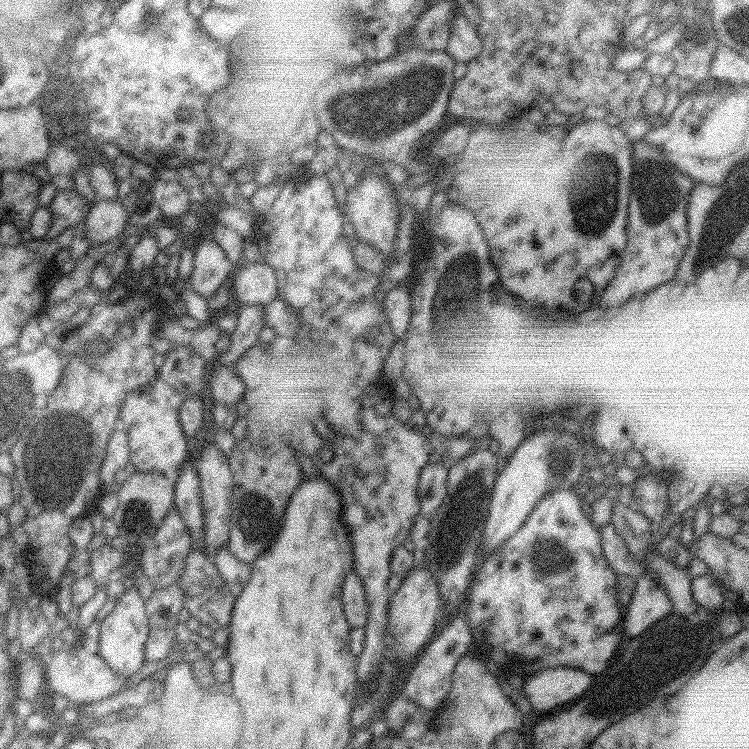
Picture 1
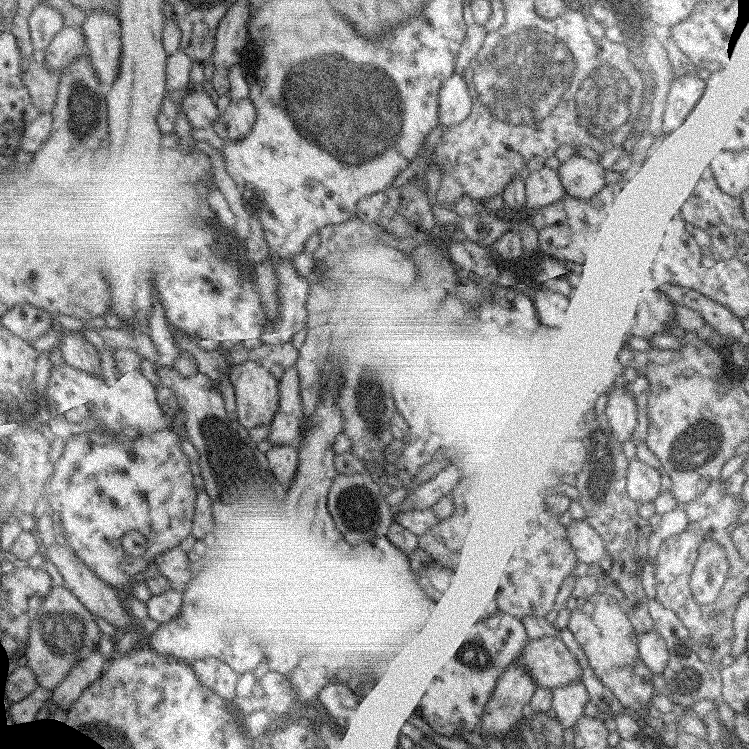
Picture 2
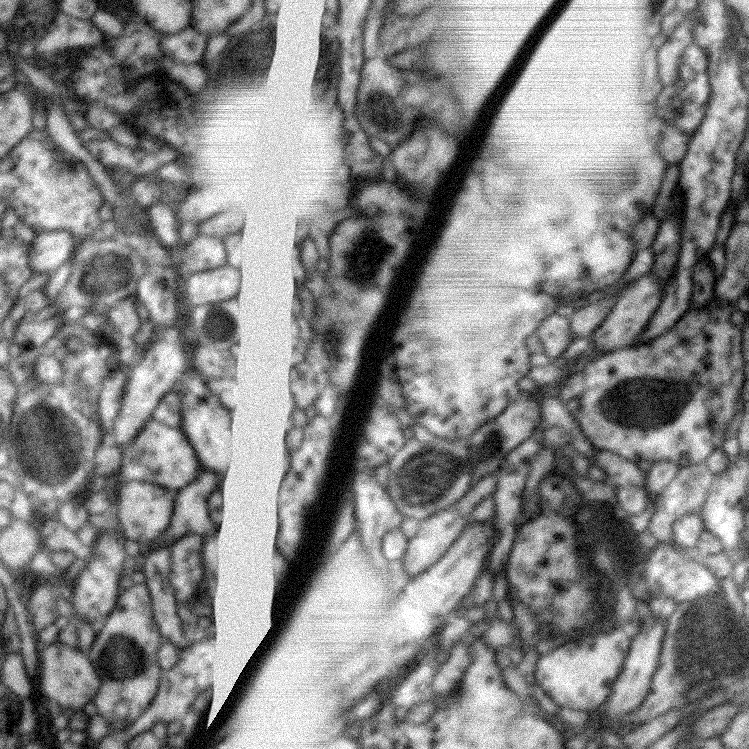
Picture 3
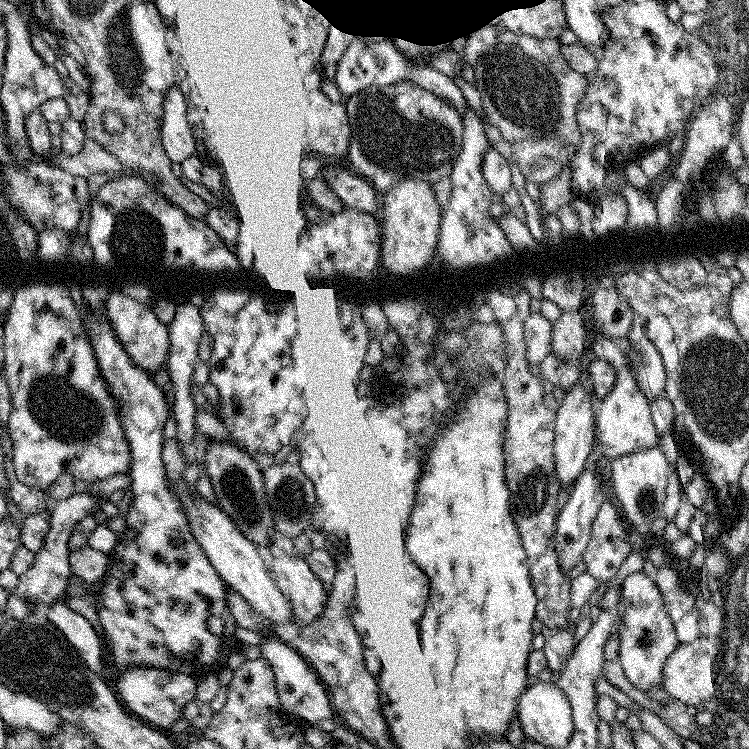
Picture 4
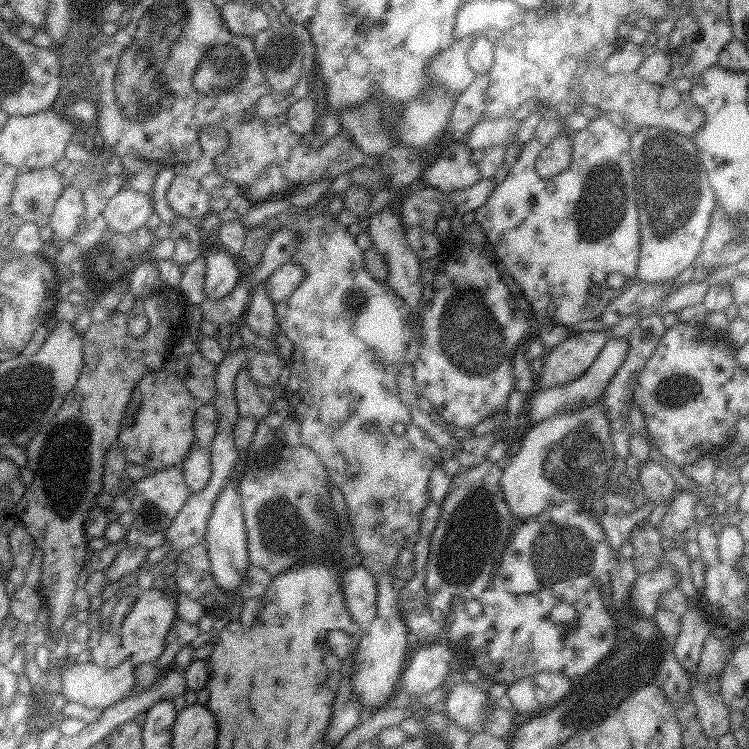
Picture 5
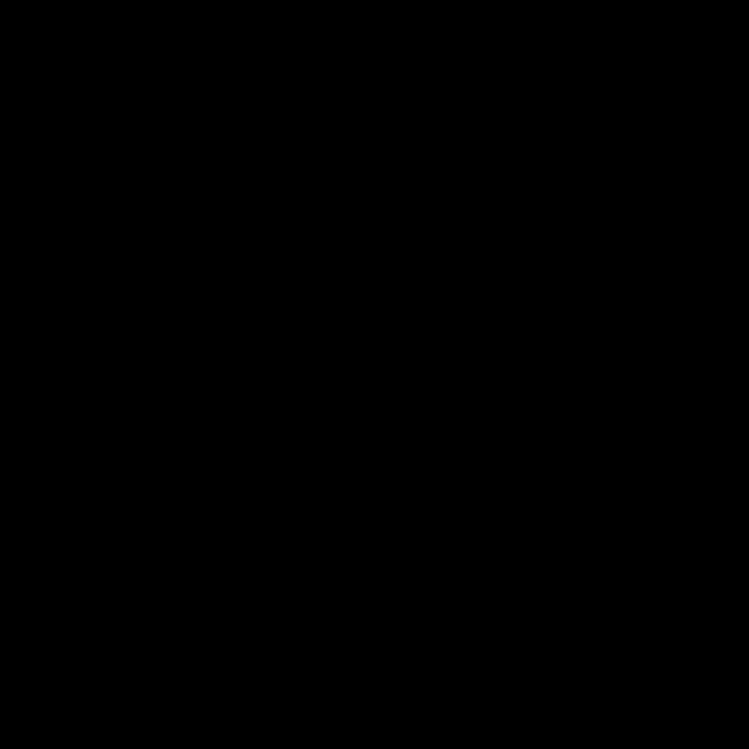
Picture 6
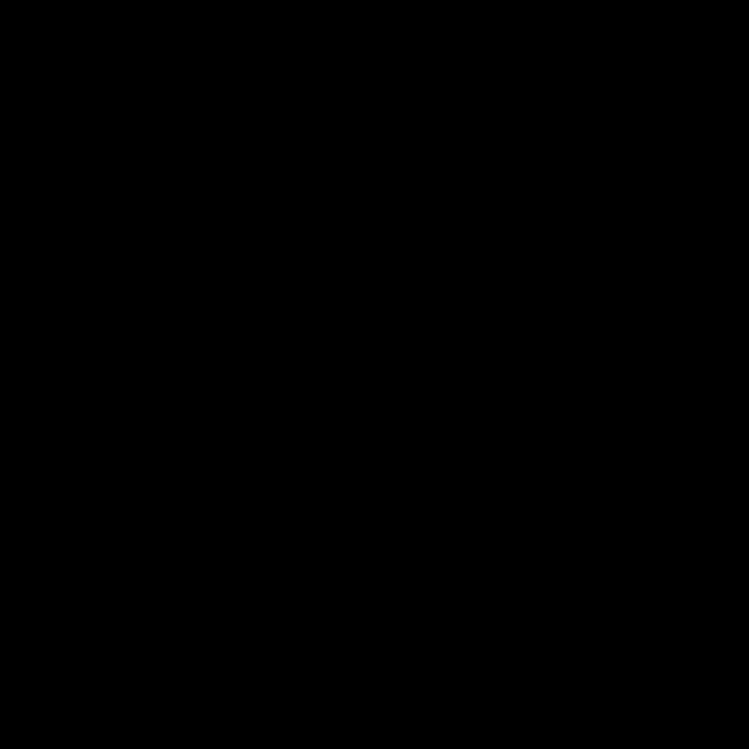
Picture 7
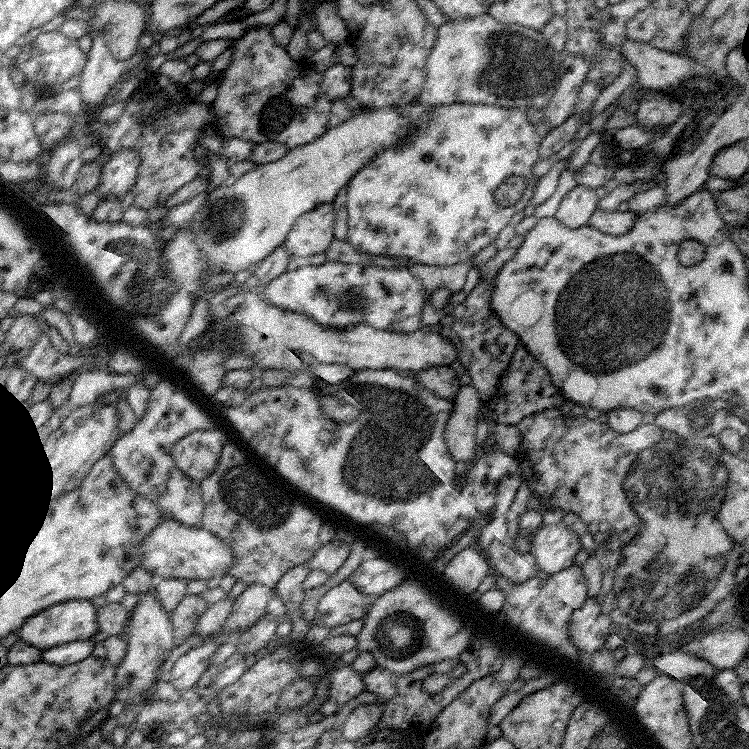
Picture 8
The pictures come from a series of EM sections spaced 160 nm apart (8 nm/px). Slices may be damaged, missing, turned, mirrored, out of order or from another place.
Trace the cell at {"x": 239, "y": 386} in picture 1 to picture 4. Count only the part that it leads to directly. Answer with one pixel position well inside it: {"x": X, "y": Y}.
{"x": 568, "y": 335}

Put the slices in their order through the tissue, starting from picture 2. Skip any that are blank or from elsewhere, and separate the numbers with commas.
2, 8, 5, 1, 4, 3

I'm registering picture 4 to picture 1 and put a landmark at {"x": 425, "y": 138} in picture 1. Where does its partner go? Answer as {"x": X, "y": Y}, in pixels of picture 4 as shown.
{"x": 360, "y": 176}

